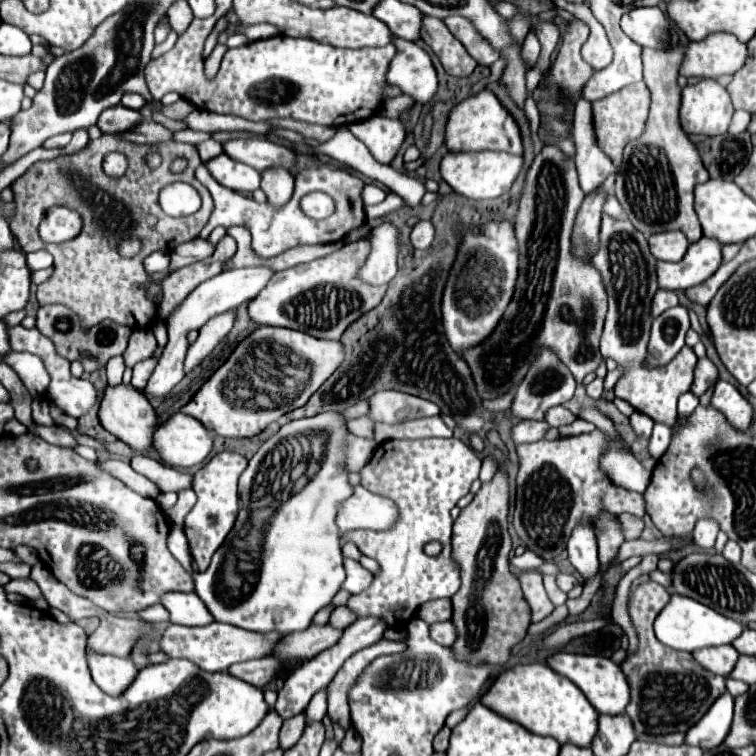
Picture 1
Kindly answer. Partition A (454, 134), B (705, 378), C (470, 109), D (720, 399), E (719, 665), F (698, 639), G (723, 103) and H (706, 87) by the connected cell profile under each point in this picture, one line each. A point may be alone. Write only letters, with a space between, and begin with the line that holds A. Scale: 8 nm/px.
A C
B
D
E
F
G H

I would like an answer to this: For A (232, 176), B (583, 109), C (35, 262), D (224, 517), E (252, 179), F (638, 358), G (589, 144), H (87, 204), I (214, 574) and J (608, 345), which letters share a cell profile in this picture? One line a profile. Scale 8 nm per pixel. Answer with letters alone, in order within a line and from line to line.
A E
B G
C
D
F J
H
I

